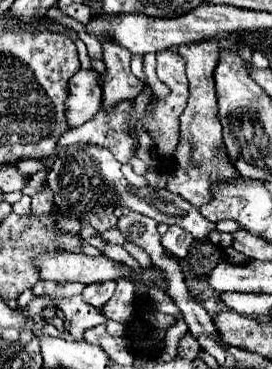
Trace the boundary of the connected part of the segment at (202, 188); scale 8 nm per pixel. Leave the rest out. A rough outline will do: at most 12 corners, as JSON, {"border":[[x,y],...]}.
{"border":[[220,42],[184,44],[190,82],[178,166],[166,188],[194,208],[210,180],[238,170],[224,154],[214,68]]}

